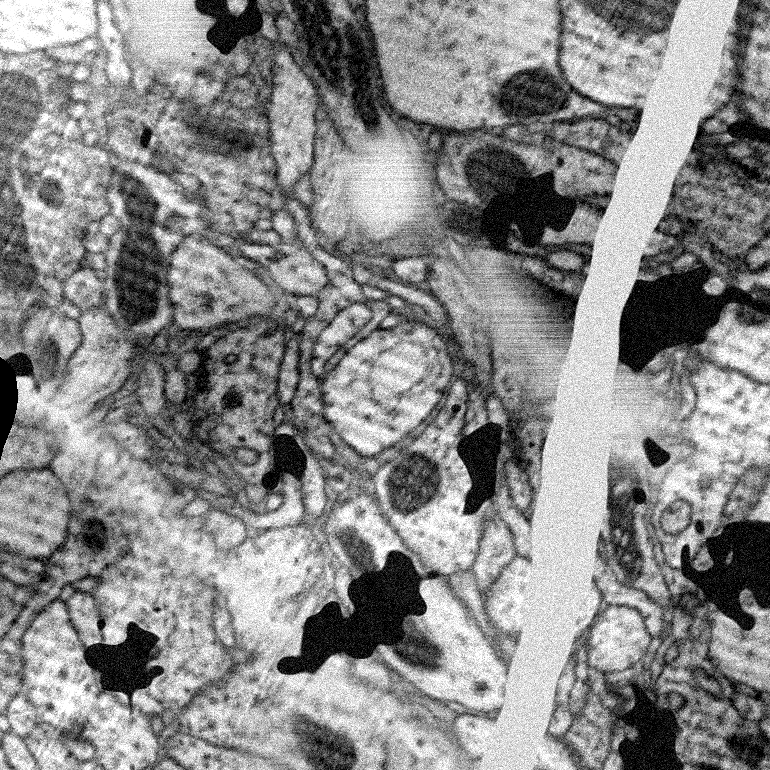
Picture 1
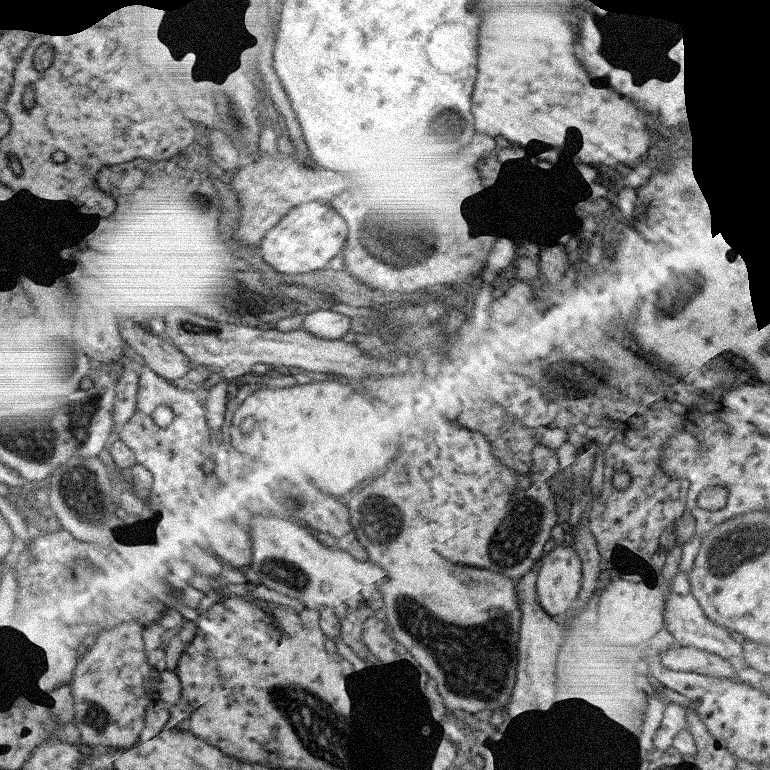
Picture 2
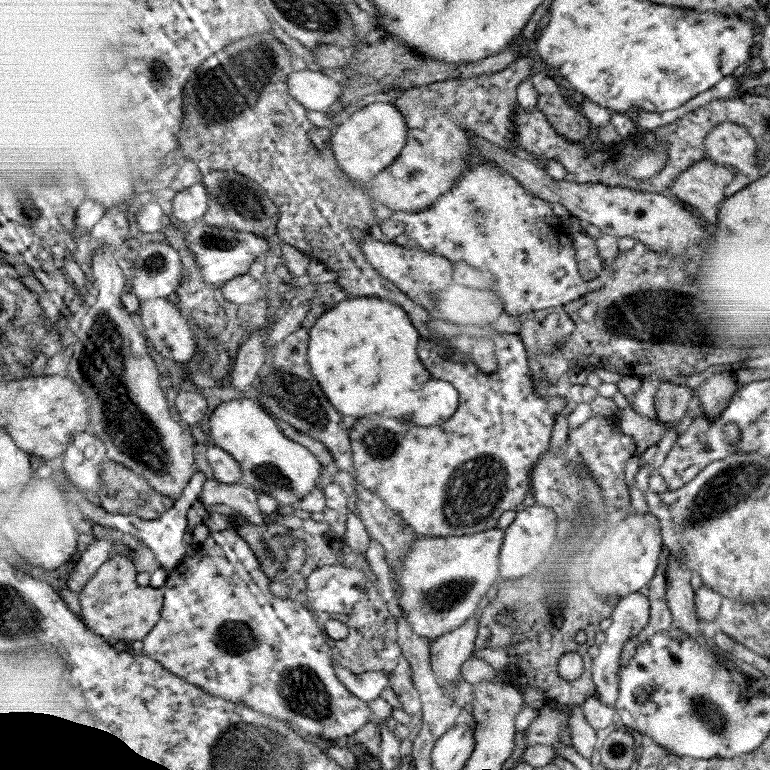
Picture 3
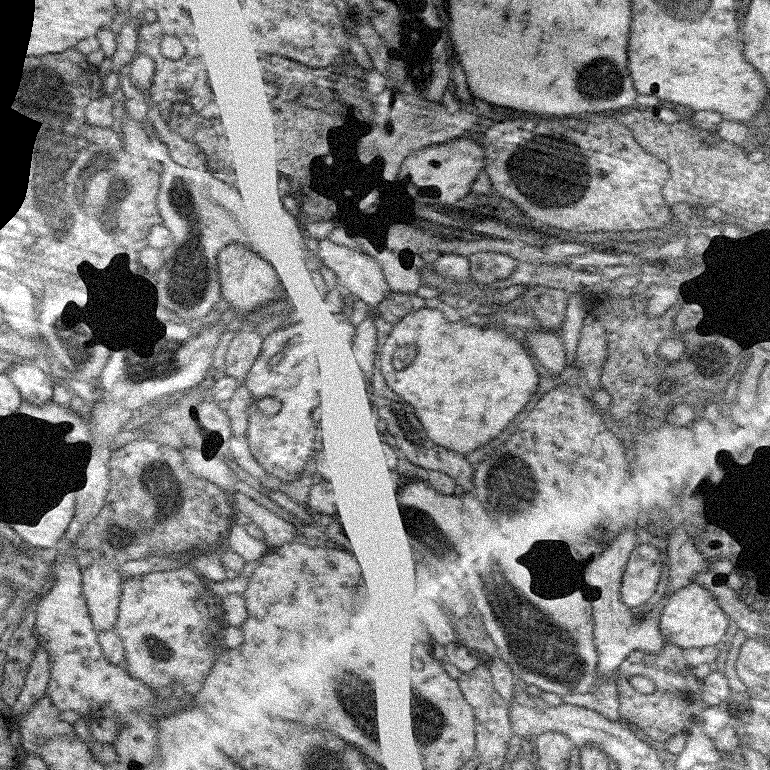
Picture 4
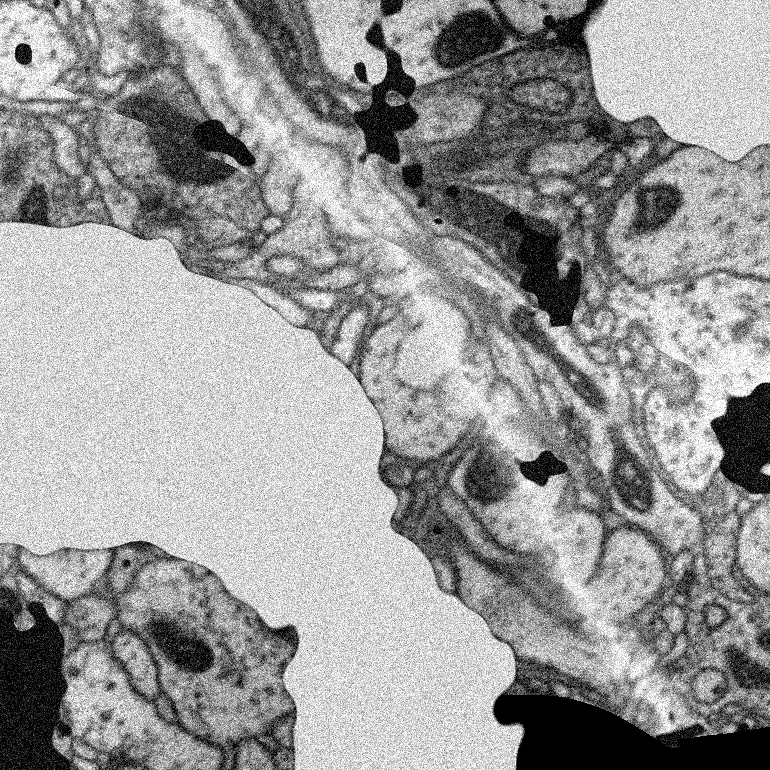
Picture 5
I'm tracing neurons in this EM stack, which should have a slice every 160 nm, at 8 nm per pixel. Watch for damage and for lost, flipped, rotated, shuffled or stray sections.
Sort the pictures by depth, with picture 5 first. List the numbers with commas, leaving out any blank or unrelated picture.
5, 1, 4, 2, 3

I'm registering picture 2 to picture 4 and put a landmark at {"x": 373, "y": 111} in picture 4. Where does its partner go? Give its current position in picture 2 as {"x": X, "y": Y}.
{"x": 212, "y": 201}

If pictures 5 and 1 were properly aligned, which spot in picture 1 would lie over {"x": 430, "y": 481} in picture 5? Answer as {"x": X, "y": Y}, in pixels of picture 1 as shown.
{"x": 359, "y": 489}

